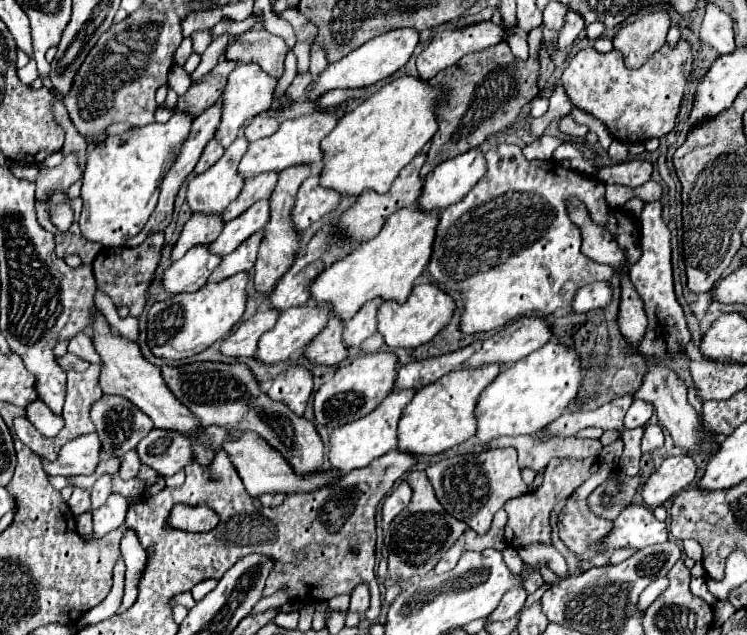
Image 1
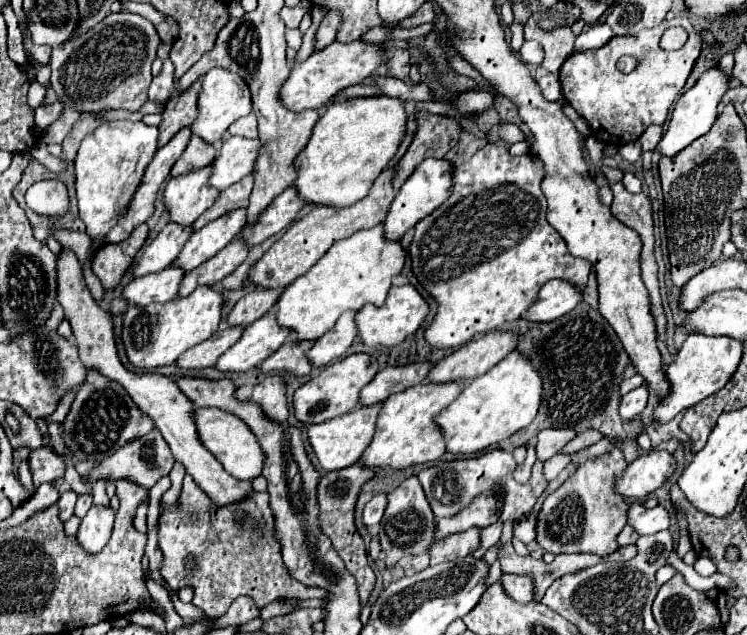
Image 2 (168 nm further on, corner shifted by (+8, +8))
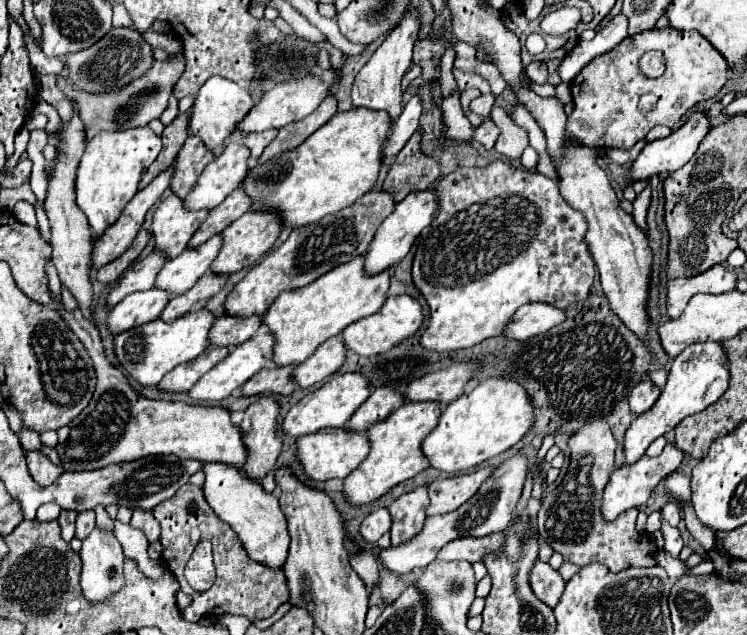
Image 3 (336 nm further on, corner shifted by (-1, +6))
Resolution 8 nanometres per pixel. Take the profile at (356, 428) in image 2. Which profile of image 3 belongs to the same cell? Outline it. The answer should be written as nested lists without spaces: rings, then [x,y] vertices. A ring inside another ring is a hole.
[[[344,427],[342,429],[326,429],[318,431],[314,435],[304,435],[296,441],[296,459],[304,471],[304,475],[312,481],[328,481],[328,479],[344,479],[354,471],[364,457],[368,455],[370,443],[366,435],[350,433]]]

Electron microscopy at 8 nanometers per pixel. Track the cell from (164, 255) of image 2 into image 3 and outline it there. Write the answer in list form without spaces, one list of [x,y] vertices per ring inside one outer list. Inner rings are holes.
[[[150,253],[146,259],[136,261],[126,269],[122,279],[116,283],[116,287],[106,297],[106,307],[112,309],[116,303],[120,303],[126,295],[136,291],[148,291],[154,287],[154,279],[162,265],[166,263],[166,257],[162,253]]]

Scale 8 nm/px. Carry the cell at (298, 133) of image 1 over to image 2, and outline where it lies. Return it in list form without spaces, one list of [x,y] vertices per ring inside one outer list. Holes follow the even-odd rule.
[[[229,137],[213,163],[213,175],[209,179],[209,185],[223,191],[229,185],[237,183],[239,179],[243,179],[245,175],[249,175],[255,167],[259,151],[261,151],[259,137],[257,139]]]

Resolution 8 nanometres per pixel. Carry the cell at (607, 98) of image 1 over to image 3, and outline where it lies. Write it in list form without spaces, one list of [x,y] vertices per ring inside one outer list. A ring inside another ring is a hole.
[[[668,27],[626,37],[612,51],[590,61],[572,81],[574,111],[566,123],[568,145],[630,149],[644,139],[654,125],[672,129],[688,109],[718,95],[728,77],[726,59],[698,31]],[[668,37],[678,39],[678,45],[668,45]],[[654,49],[666,53],[666,73],[658,79],[650,79],[638,69],[640,57]]]

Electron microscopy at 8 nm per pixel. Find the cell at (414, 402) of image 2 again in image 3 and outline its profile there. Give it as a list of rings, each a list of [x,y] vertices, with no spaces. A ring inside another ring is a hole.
[[[432,401],[404,403],[388,419],[370,425],[370,429],[366,429],[366,437],[370,441],[370,453],[360,463],[360,467],[344,479],[342,495],[346,497],[346,501],[356,507],[378,501],[394,485],[412,479],[422,469],[426,469],[428,461],[420,451],[420,443],[436,427],[440,413],[442,413],[440,403],[432,403]]]

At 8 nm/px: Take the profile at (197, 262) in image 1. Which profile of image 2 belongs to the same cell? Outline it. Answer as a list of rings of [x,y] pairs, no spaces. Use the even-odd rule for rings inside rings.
[[[165,267],[163,271],[157,271],[153,275],[145,275],[141,279],[133,279],[125,291],[123,297],[135,305],[149,305],[149,303],[165,303],[171,301],[177,291],[179,285],[183,281],[185,271],[181,271],[181,267]]]

